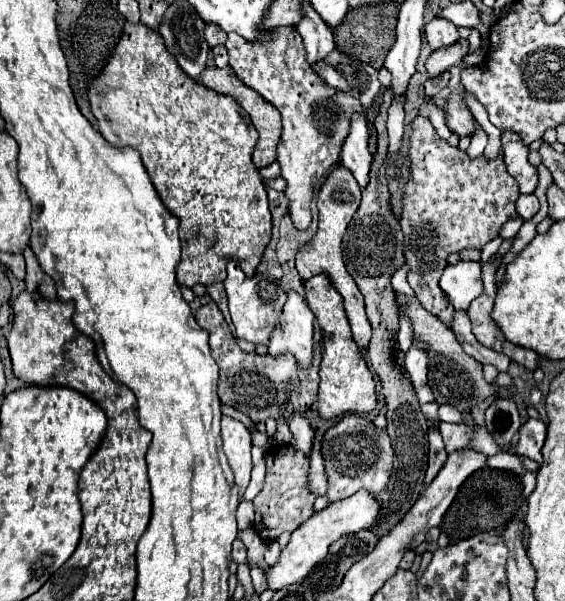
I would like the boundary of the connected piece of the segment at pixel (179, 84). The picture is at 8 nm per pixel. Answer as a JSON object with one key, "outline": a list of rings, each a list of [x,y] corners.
{"outline":[[[130,22],[124,26],[124,34],[108,58],[102,76],[90,82],[88,96],[92,114],[98,118],[100,134],[116,148],[130,146],[140,152],[160,200],[180,220],[182,258],[176,268],[178,284],[194,288],[196,284],[208,286],[224,282],[226,264],[230,260],[238,260],[246,276],[254,276],[272,236],[272,214],[268,208],[266,186],[252,162],[258,132],[252,132],[240,106],[230,96],[216,94],[186,76],[178,62],[168,54],[158,32],[144,24]]]}

